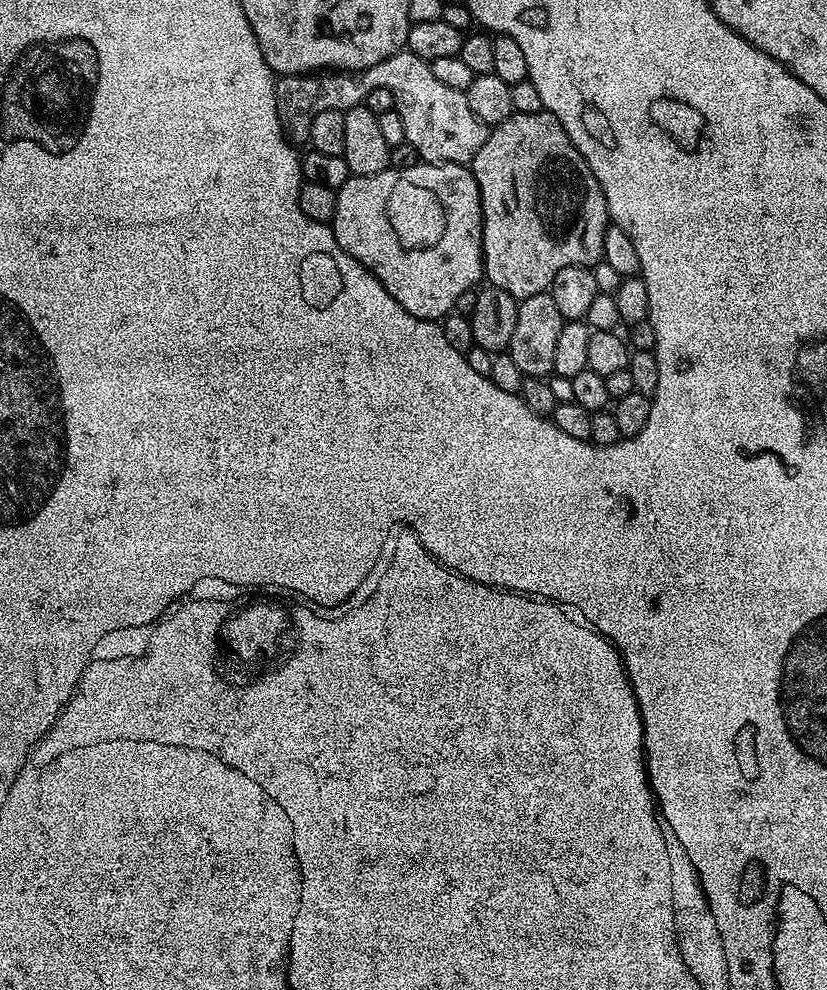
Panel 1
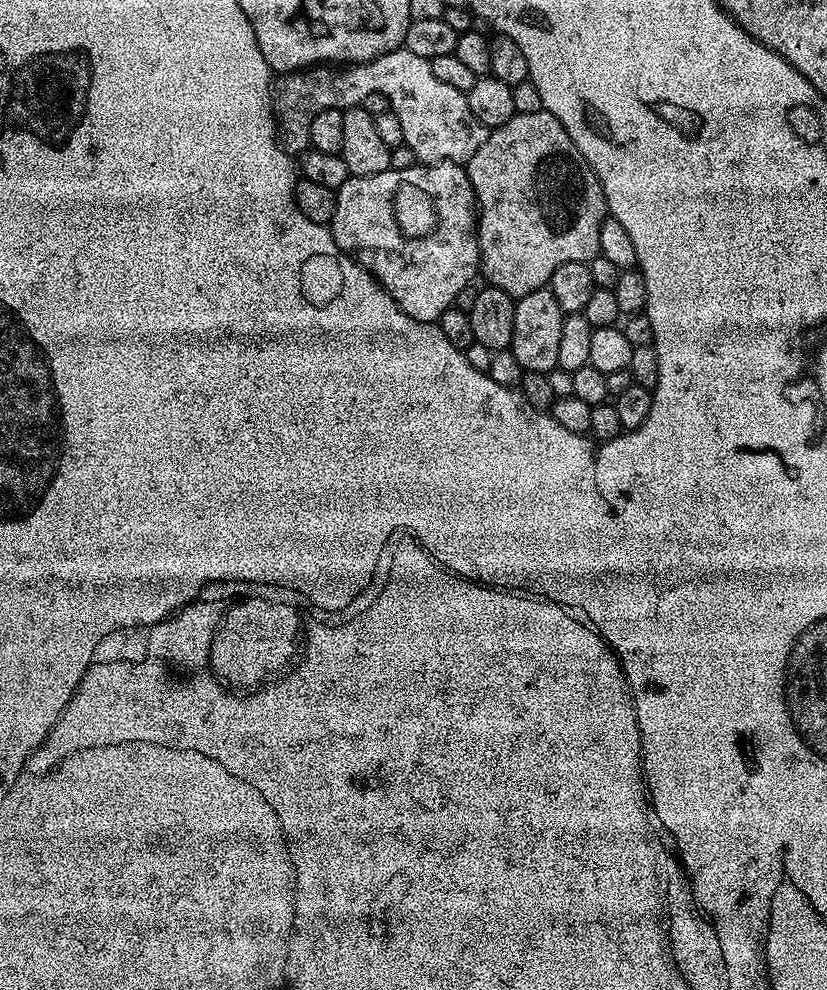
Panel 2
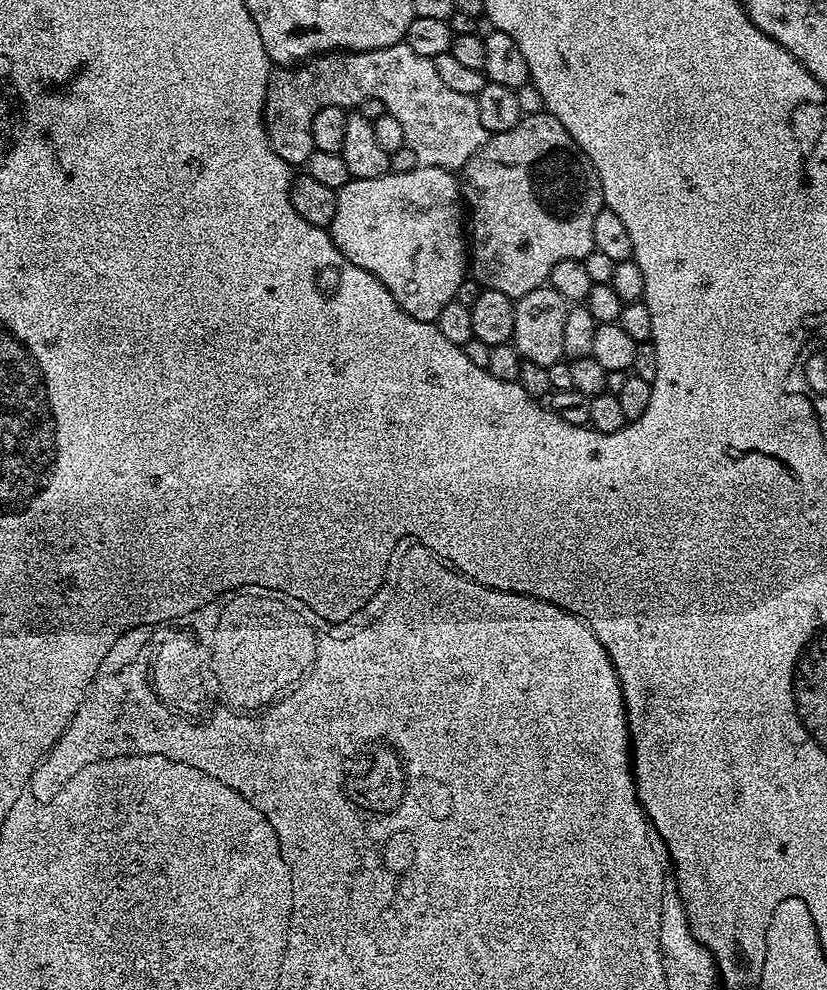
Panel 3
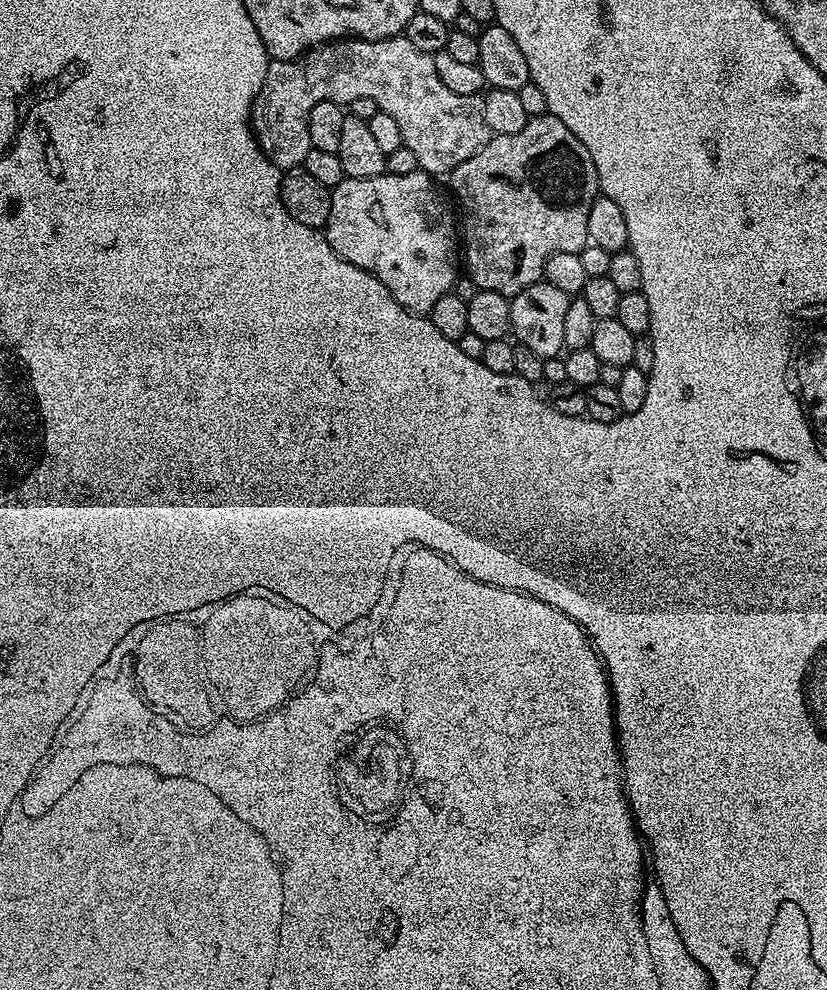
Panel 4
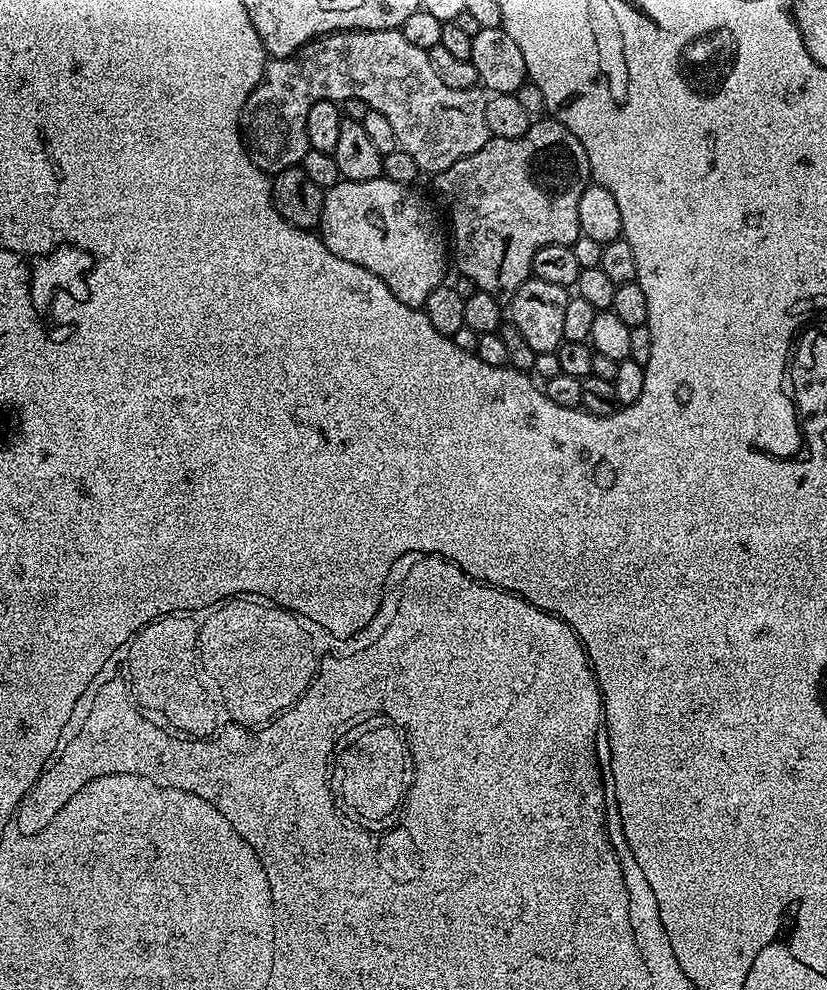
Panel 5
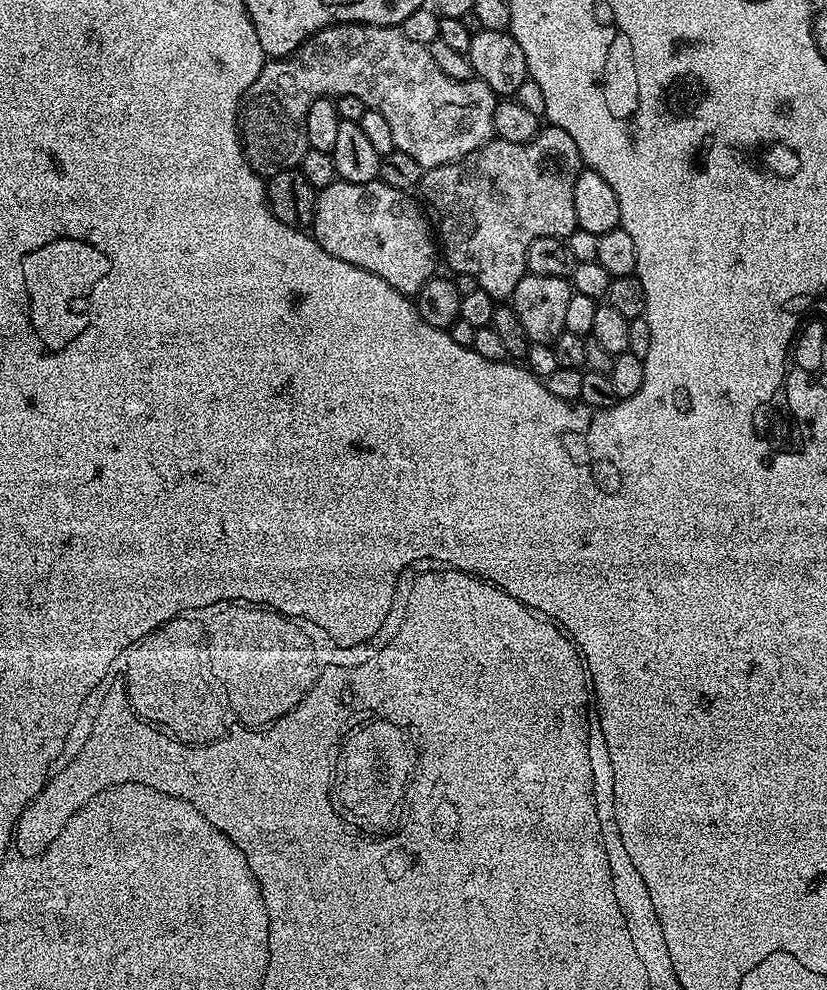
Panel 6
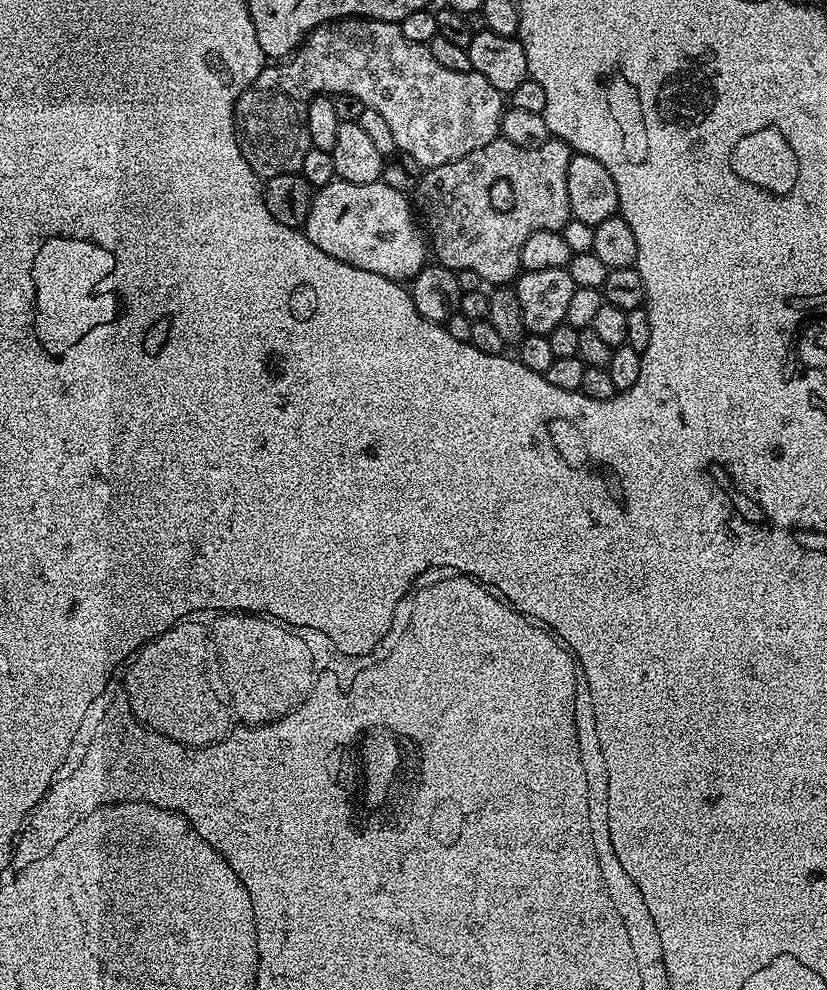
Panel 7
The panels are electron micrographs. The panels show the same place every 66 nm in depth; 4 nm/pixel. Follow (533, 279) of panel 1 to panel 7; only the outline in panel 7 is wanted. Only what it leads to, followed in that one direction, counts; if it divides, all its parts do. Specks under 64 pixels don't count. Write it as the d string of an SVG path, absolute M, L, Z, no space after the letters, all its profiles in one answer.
M497 138L454 162L427 169L415 188L414 204L422 220L424 215L431 255L456 272L474 270L485 285L511 285L521 271L520 251L526 238L537 230L558 232L568 225L572 211L570 194L566 194L566 174L573 155L568 145L555 138L549 138L538 150L522 150L514 142Z

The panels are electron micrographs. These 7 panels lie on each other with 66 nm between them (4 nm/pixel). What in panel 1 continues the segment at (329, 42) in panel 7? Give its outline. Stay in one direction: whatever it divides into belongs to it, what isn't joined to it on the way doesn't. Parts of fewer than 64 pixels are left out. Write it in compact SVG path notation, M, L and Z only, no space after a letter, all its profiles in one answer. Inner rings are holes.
M401 50L390 58L370 66L368 76L373 76L375 87L385 88L394 94L395 112L402 118L406 141L414 146L421 161L430 164L471 165L474 154L482 150L490 128L470 110L467 95L434 78L431 63L418 58L413 52ZM317 70L299 76L280 76L276 81L276 109L284 135L293 145L303 145L310 134L310 122L314 122L322 110L345 113L350 108L363 105L366 100L364 78L343 70Z

